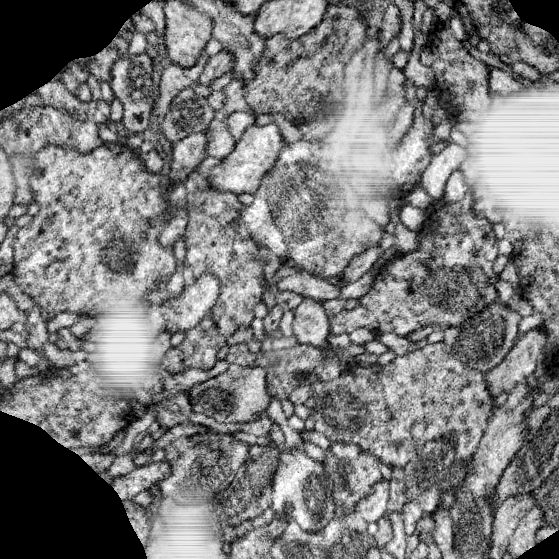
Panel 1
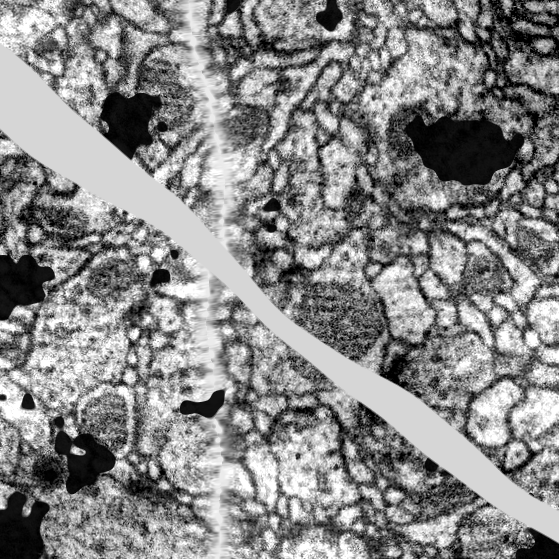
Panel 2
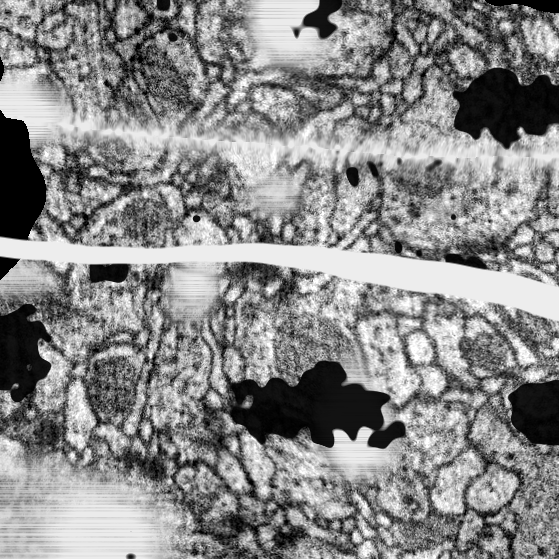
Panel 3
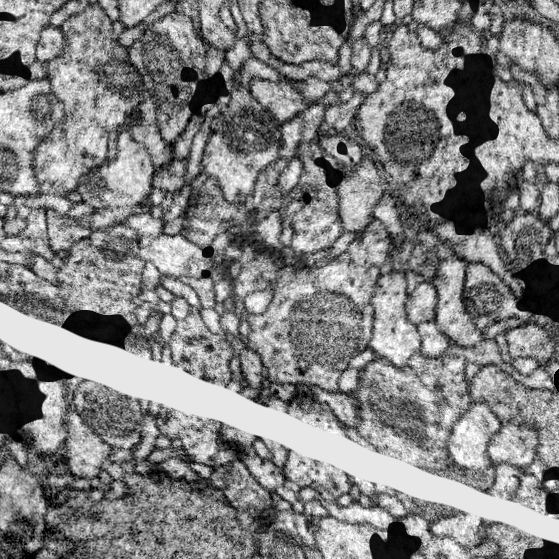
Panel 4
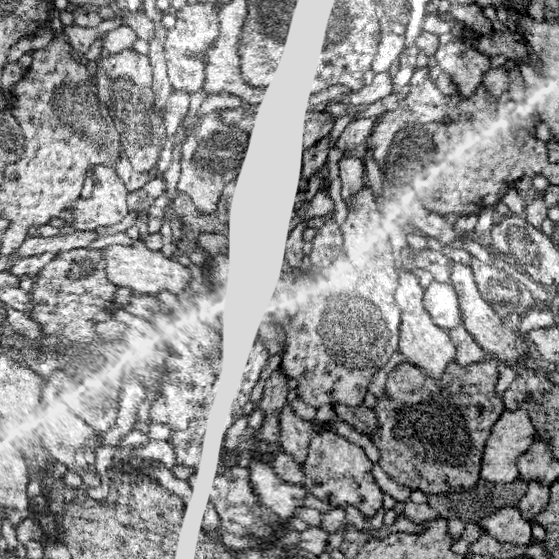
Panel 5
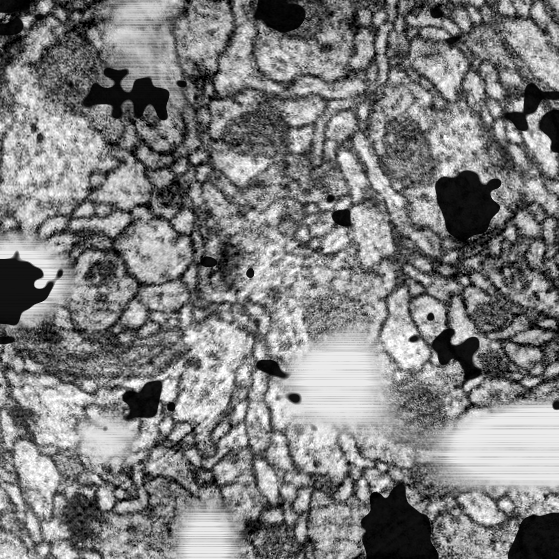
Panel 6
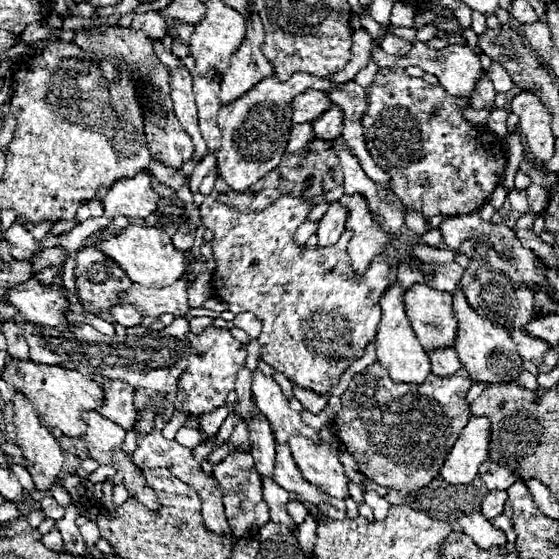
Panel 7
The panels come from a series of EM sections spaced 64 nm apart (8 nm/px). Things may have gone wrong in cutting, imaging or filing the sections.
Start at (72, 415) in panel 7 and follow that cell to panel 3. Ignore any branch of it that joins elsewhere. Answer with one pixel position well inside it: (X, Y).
(53, 376)

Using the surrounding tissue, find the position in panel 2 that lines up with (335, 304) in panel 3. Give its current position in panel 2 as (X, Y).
(353, 264)

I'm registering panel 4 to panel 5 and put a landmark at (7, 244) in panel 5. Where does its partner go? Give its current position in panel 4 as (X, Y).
(36, 220)

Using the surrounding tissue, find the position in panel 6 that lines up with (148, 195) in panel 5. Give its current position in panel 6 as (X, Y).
(171, 175)

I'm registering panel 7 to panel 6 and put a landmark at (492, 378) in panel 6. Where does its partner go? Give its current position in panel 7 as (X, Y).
(499, 380)

